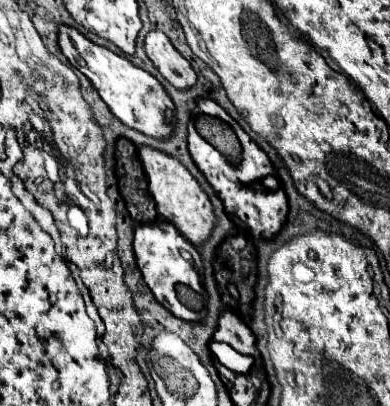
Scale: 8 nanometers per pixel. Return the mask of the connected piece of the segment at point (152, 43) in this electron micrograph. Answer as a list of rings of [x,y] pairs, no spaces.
[[[153,30],[147,34],[145,38],[145,52],[151,58],[151,62],[155,64],[155,68],[179,90],[187,90],[191,86],[195,86],[197,82],[197,74],[191,68],[191,64],[173,48],[173,44],[169,42],[169,38],[159,32]]]

